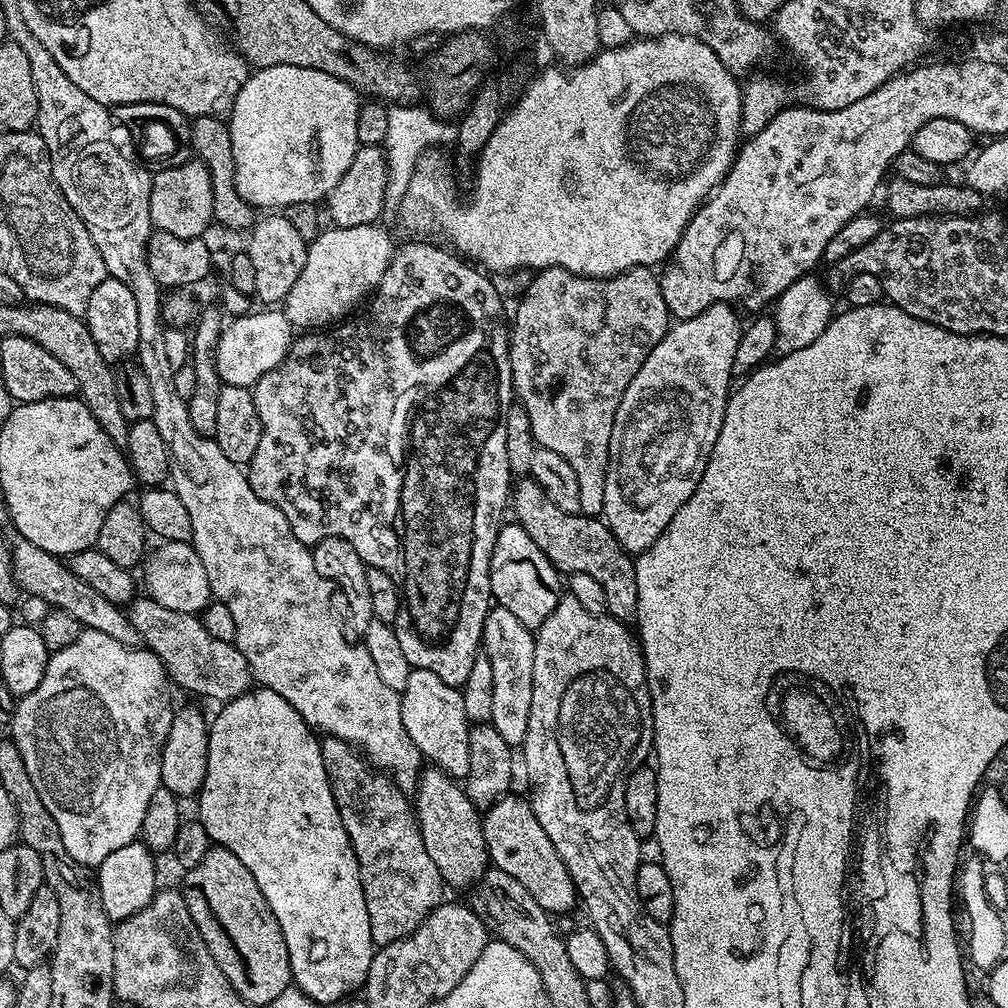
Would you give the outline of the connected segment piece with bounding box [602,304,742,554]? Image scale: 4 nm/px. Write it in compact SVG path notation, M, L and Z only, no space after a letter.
M715 304L697 316L676 320L658 346L650 350L638 374L634 374L630 386L626 386L622 402L618 402L614 426L610 430L602 519L616 541L630 554L645 552L663 534L674 514L678 514L690 494L694 494L706 470L706 462L722 430L730 389L734 384L732 367L742 331L742 320L736 317L736 312L733 305Z

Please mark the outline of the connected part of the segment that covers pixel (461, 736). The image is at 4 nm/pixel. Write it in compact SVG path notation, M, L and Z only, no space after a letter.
M413 668L410 678L406 678L406 690L400 693L400 705L402 726L406 726L406 734L410 734L410 742L418 746L421 757L452 779L463 781L470 774L470 722L462 706L460 689L446 686L446 682L430 670Z

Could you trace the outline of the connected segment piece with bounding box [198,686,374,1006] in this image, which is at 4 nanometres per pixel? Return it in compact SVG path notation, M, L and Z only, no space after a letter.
M263 686L253 687L236 700L229 700L216 717L211 717L208 725L208 762L206 778L198 793L200 800L200 825L206 830L209 841L215 847L230 850L234 858L242 861L242 866L254 874L254 882L258 882L258 890L266 898L270 910L274 910L274 918L278 918L278 926L282 926L282 938L286 938L286 950L290 954L290 970L295 987L306 993L314 1002L321 1006L335 1006L340 1000L351 997L355 990L363 989L364 979L368 976L374 945L370 934L370 914L366 914L366 898L360 881L358 858L352 849L350 838L346 834L346 826L342 826L342 818L338 814L338 806L334 802L334 794L330 790L330 782L326 774L326 766L322 762L322 750L317 733L304 721L274 690Z

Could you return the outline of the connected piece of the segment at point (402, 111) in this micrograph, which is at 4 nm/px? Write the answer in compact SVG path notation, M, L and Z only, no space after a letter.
M400 102L388 108L388 125L383 149L388 154L388 185L386 186L386 205L405 203L408 195L408 187L416 167L420 165L420 159L424 153L435 149L436 144L444 144L447 140L455 141L458 136L458 128L455 123L445 123L431 108L421 106L416 102Z

